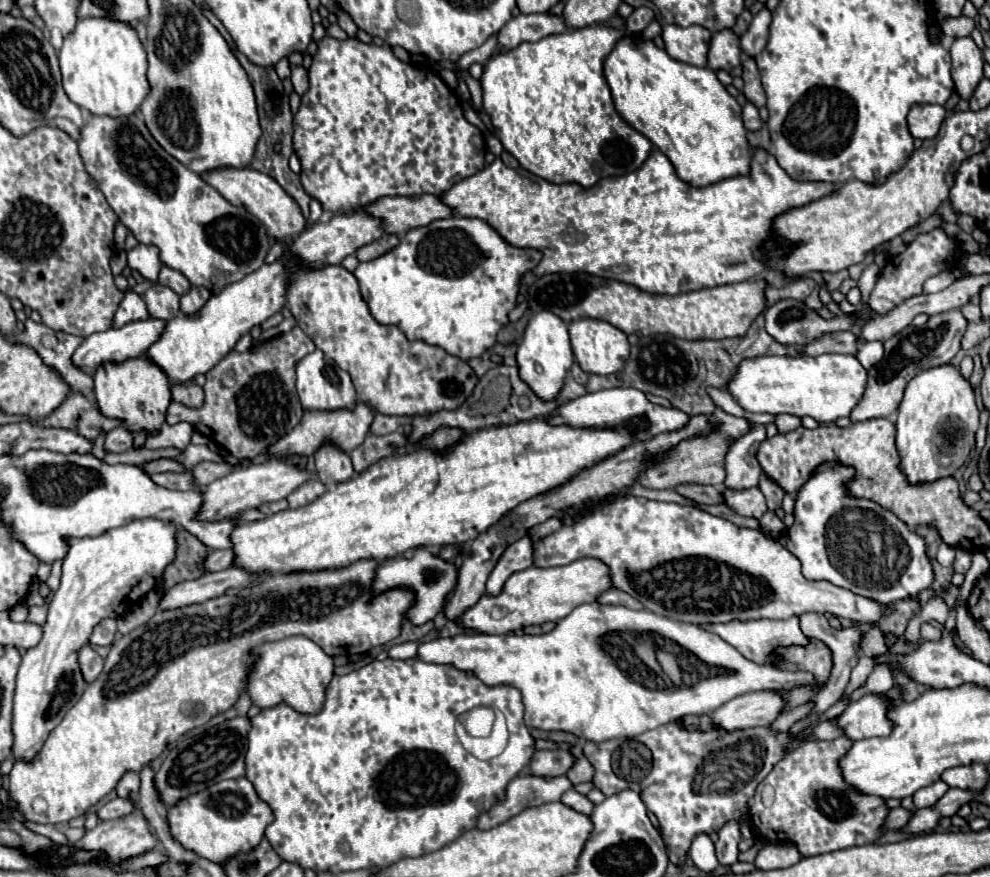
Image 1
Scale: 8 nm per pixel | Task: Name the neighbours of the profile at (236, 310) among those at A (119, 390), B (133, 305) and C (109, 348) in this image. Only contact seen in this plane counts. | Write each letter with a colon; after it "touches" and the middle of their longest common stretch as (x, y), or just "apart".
A: touches (159, 366)
B: apart
C: touches (158, 338)

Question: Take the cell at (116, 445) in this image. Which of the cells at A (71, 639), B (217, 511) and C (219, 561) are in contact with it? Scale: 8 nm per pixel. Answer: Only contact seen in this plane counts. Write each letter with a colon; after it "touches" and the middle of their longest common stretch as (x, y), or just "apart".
A: apart
B: apart
C: apart

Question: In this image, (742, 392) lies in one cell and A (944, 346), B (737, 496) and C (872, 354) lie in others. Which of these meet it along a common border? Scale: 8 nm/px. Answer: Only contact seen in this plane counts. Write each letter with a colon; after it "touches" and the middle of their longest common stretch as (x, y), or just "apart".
A: touches (862, 392)
B: apart
C: touches (859, 362)

